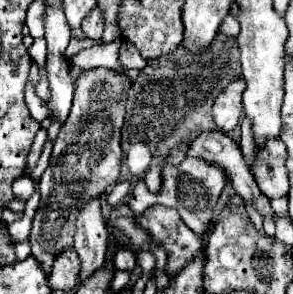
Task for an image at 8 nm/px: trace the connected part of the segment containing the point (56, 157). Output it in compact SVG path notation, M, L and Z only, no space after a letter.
M91 68L81 72L77 78L69 118L61 126L49 158L49 166L41 176L41 200L33 218L33 230L29 234L31 254L47 276L51 274L55 258L63 250L73 248L75 220L79 210L83 210L91 198L105 194L107 188L111 188L119 178L123 158L119 140L125 116L125 96L129 88L129 76L111 68Z

